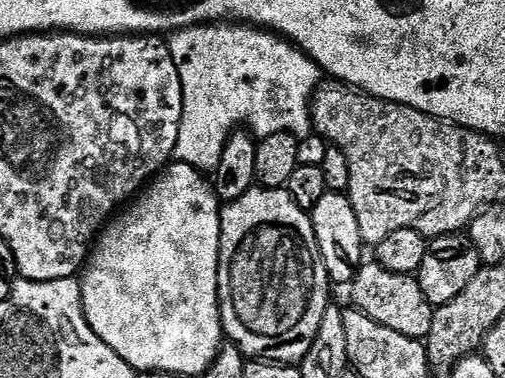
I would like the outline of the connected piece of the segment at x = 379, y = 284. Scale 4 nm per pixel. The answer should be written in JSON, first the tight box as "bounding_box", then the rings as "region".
{"bounding_box":[349,262,434,340],"region":[[[367,262],[356,271],[349,289],[352,298],[355,299],[354,307],[373,318],[373,322],[389,326],[389,330],[397,330],[397,334],[405,334],[414,340],[423,340],[429,334],[430,324],[434,320],[433,305],[425,298],[414,275],[391,272],[379,262]]]}

